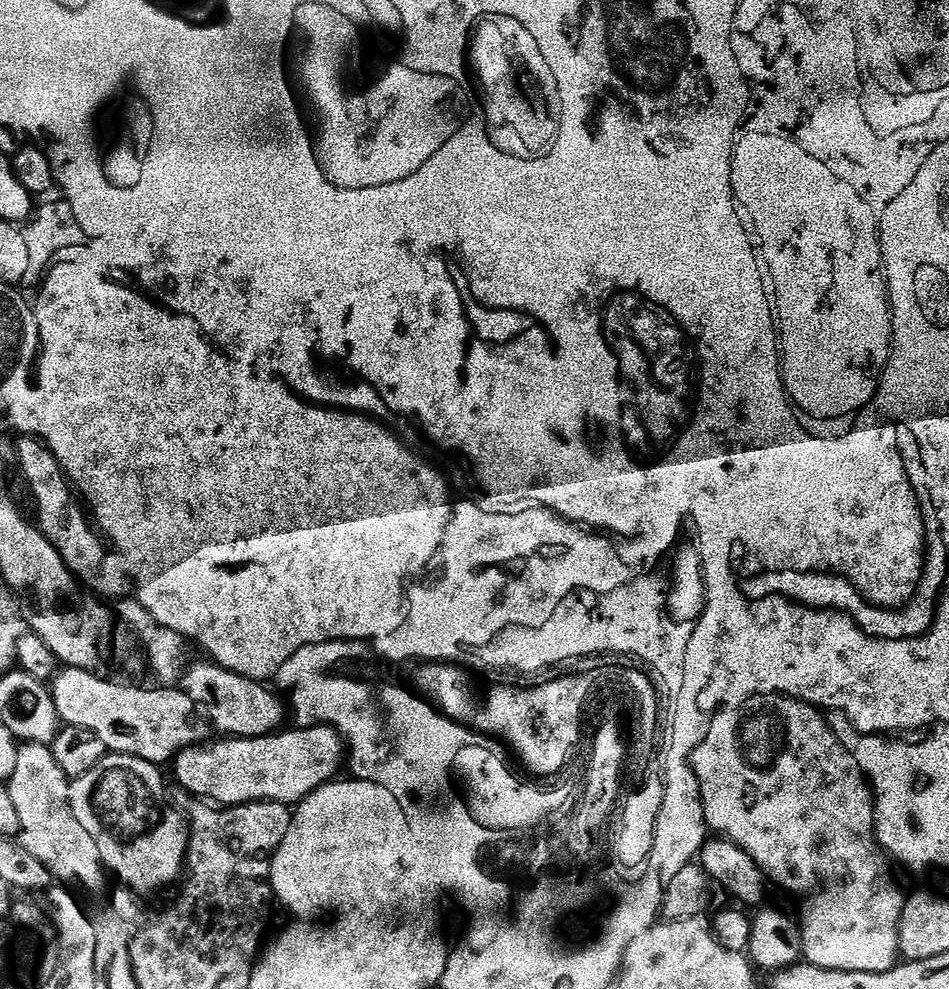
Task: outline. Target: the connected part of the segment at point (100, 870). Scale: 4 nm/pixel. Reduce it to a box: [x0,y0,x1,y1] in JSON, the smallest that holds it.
[8,743,106,892]

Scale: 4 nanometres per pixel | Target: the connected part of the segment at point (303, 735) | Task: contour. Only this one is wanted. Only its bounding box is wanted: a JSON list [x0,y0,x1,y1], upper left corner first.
[174,726,332,806]

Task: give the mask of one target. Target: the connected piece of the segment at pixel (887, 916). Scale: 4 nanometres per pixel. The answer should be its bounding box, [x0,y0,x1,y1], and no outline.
[691,700,906,972]

